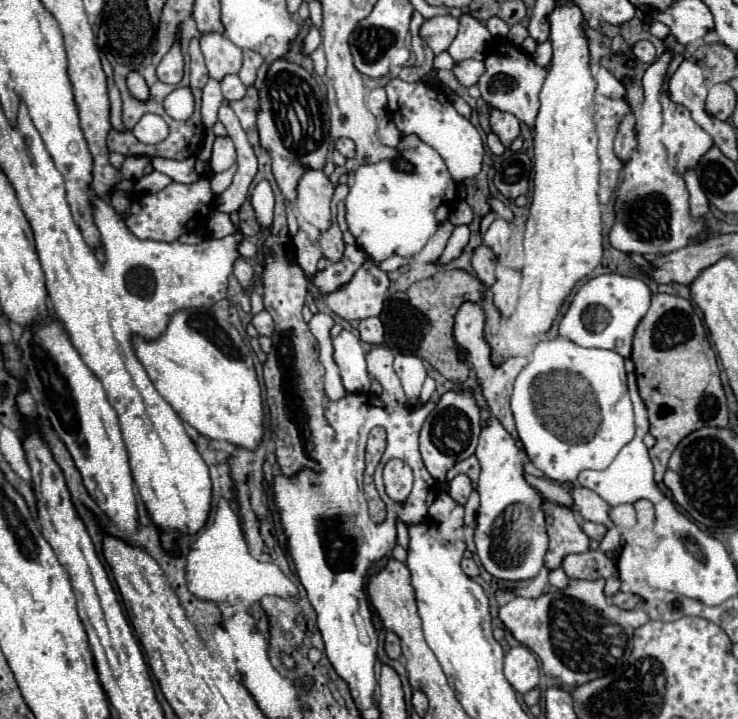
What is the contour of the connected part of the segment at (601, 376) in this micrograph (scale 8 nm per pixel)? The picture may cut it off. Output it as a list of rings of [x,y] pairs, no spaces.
[[[565,337],[539,341],[535,345],[533,359],[515,379],[511,411],[527,457],[547,479],[561,487],[575,483],[577,475],[585,469],[605,469],[635,435],[633,407],[627,393],[627,375],[621,355],[607,349],[577,347]]]

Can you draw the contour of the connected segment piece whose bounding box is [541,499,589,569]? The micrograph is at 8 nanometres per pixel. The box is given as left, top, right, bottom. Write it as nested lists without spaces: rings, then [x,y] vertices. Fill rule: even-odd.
[[[543,499],[541,509],[549,533],[549,549],[545,555],[545,565],[549,569],[559,567],[561,559],[569,553],[585,553],[589,549],[589,537],[581,531],[571,507]]]

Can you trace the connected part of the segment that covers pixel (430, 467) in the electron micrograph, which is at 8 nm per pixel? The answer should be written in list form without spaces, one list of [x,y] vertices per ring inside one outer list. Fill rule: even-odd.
[[[463,389],[459,393],[449,391],[445,395],[441,395],[441,399],[437,401],[437,407],[429,413],[429,417],[425,419],[421,433],[419,433],[421,457],[423,457],[423,463],[425,463],[427,471],[431,473],[431,477],[443,483],[447,471],[461,457],[471,457],[477,447],[479,431],[481,431],[479,407],[467,389]]]

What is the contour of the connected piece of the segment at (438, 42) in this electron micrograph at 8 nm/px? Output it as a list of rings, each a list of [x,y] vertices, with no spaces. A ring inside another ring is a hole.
[[[437,15],[437,17],[431,17],[431,19],[423,21],[423,25],[419,29],[419,35],[433,49],[433,53],[439,55],[441,51],[449,49],[451,41],[457,35],[457,27],[459,27],[457,17]]]

